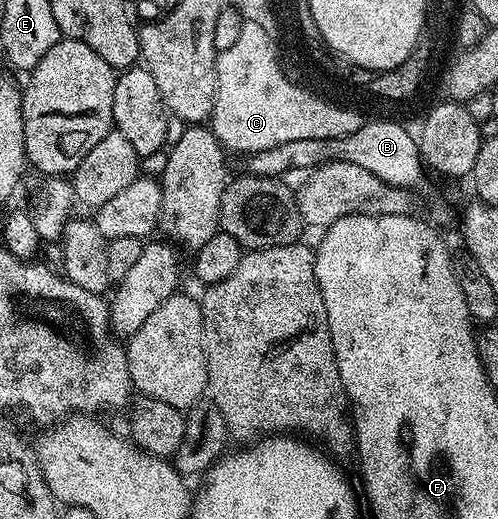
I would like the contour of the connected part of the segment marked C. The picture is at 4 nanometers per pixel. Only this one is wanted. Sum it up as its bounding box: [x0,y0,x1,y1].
[210,18,368,156]

